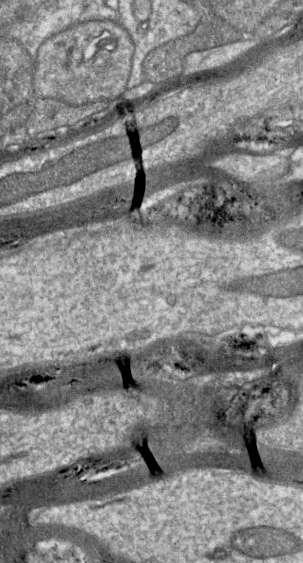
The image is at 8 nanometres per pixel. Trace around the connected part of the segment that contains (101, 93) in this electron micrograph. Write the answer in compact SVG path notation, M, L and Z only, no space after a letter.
M94 20L74 25L39 47L34 60L35 97L54 98L71 105L118 97L126 90L133 54L131 36L117 23Z

